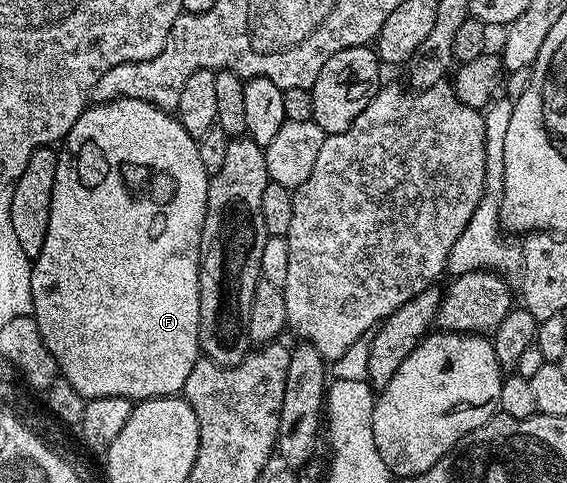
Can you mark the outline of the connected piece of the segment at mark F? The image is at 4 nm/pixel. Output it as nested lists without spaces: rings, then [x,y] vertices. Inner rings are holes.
[[[116,98],[112,102],[89,105],[78,116],[74,128],[70,128],[67,138],[56,159],[56,179],[50,200],[50,224],[46,228],[46,244],[42,252],[32,262],[32,313],[42,332],[50,356],[54,356],[57,371],[83,398],[102,396],[122,396],[133,400],[145,398],[167,398],[183,391],[186,376],[194,368],[200,349],[200,237],[204,227],[204,217],[208,209],[208,169],[198,156],[198,141],[182,128],[179,118],[167,110],[160,110],[154,104],[137,98]]]

